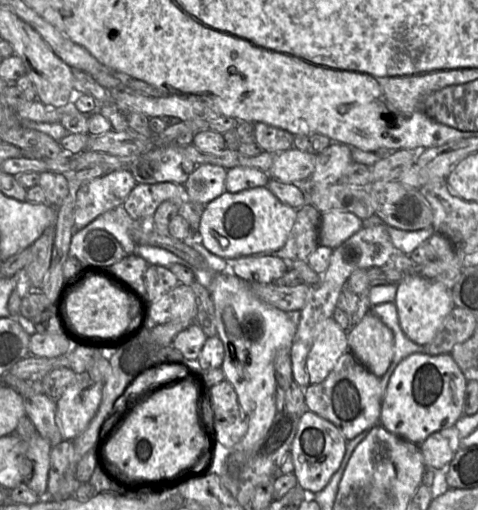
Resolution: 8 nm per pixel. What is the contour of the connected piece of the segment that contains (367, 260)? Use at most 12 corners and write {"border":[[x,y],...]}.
{"border":[[381,225],[362,227],[333,249],[311,287],[290,347],[293,380],[310,385],[306,360],[317,326],[332,317],[358,269],[398,252]]}

